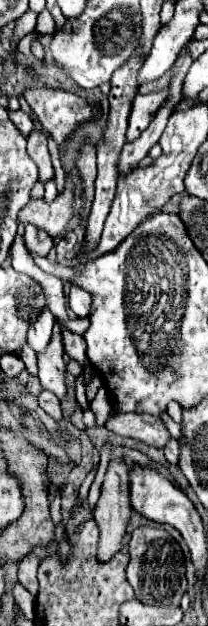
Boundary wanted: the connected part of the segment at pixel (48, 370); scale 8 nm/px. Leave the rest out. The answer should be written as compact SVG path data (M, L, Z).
M56 323L48 349L38 355L38 369L40 369L38 379L46 391L52 391L60 401L64 401L68 371L66 371L66 363L62 359L64 347L62 347L60 331L62 331L62 327Z

